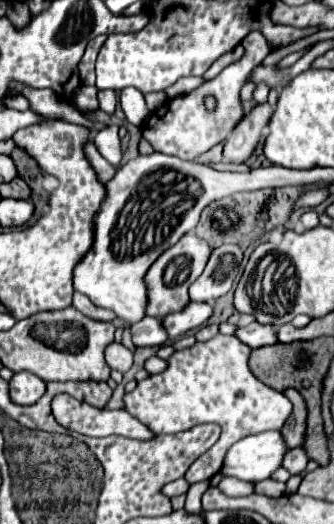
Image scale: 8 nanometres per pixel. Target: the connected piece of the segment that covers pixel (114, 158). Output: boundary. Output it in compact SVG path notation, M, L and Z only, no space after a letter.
M111 125L103 128L96 134L94 144L98 148L98 152L114 166L118 166L120 158L122 158L122 150L120 150L120 137L118 134L119 127Z

